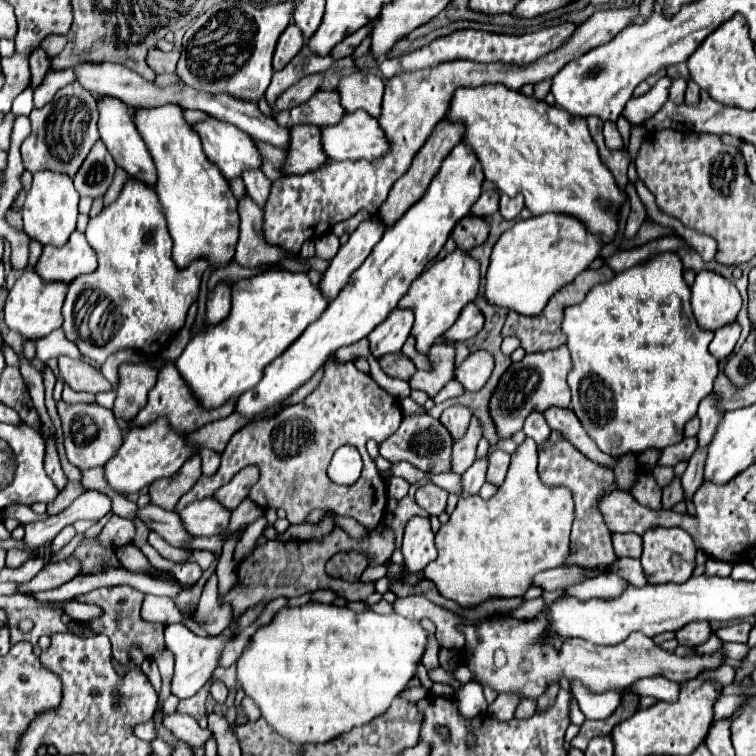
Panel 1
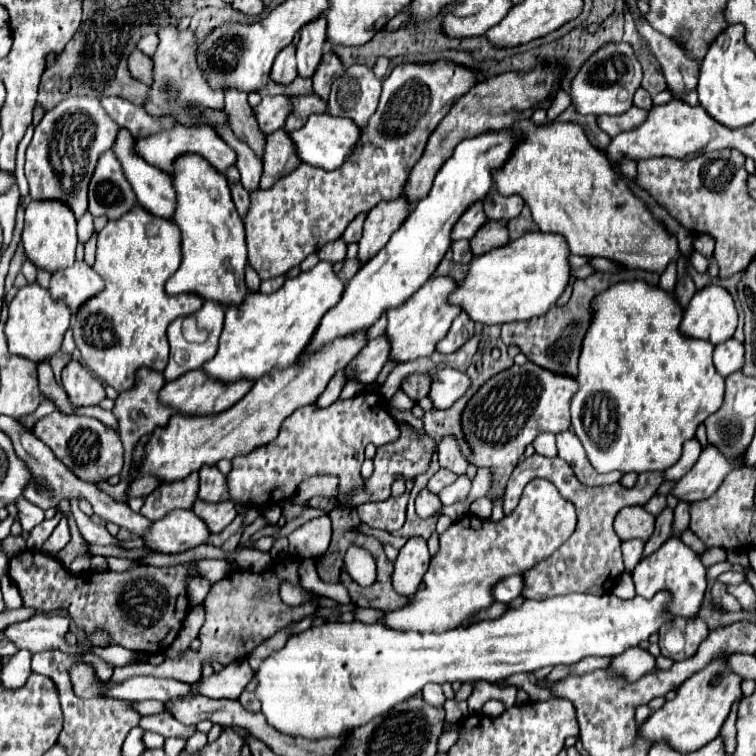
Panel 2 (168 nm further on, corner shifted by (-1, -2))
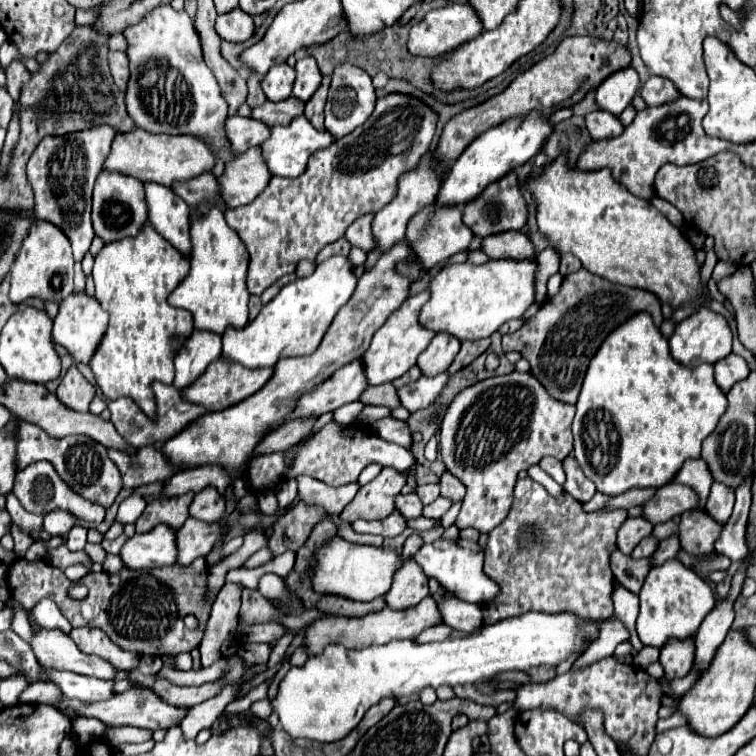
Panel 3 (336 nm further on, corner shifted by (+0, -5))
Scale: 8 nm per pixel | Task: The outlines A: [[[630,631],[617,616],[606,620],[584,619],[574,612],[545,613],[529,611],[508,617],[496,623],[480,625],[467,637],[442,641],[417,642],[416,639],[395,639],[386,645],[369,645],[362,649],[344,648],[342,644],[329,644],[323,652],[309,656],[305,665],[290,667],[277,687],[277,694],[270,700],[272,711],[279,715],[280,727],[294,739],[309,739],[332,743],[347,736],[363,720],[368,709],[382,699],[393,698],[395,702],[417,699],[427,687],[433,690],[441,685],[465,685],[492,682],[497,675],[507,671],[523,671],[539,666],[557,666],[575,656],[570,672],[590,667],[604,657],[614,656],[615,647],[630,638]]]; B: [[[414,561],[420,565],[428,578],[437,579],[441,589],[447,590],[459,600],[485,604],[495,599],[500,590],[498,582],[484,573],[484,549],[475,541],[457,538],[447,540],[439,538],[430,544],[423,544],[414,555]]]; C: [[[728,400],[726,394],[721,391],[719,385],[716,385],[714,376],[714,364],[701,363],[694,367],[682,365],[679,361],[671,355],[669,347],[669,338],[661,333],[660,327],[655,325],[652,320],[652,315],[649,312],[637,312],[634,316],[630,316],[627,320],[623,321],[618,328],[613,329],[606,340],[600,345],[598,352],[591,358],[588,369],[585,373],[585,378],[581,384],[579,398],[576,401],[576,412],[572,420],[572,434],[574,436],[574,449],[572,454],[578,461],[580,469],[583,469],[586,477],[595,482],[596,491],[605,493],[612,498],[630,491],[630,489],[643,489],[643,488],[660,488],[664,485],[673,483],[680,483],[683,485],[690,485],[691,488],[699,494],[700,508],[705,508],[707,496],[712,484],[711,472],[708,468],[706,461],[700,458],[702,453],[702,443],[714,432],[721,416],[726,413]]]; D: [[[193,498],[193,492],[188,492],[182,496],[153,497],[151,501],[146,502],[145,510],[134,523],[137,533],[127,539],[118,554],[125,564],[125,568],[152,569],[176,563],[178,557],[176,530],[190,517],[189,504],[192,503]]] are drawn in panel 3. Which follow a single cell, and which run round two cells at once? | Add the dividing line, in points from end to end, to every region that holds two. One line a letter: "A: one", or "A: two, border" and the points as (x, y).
A: two, border (604, 620), (595, 639), (576, 658)
B: one
C: two, border (699, 458), (688, 458), (678, 469), (672, 481)
D: two, border (175, 530), (167, 524), (160, 523), (146, 532), (137, 533)

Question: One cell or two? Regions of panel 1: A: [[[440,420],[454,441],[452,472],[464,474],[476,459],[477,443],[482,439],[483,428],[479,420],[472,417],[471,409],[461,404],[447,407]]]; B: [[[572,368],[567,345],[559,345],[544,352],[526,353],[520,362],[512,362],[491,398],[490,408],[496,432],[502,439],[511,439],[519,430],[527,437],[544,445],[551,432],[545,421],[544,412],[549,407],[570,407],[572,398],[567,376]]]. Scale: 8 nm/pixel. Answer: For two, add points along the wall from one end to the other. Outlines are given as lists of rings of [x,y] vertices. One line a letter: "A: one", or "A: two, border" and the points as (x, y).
A: two, border (472, 417), (463, 434), (454, 441)
B: two, border (543, 413), (534, 409), (524, 420), (521, 426), (522, 429)

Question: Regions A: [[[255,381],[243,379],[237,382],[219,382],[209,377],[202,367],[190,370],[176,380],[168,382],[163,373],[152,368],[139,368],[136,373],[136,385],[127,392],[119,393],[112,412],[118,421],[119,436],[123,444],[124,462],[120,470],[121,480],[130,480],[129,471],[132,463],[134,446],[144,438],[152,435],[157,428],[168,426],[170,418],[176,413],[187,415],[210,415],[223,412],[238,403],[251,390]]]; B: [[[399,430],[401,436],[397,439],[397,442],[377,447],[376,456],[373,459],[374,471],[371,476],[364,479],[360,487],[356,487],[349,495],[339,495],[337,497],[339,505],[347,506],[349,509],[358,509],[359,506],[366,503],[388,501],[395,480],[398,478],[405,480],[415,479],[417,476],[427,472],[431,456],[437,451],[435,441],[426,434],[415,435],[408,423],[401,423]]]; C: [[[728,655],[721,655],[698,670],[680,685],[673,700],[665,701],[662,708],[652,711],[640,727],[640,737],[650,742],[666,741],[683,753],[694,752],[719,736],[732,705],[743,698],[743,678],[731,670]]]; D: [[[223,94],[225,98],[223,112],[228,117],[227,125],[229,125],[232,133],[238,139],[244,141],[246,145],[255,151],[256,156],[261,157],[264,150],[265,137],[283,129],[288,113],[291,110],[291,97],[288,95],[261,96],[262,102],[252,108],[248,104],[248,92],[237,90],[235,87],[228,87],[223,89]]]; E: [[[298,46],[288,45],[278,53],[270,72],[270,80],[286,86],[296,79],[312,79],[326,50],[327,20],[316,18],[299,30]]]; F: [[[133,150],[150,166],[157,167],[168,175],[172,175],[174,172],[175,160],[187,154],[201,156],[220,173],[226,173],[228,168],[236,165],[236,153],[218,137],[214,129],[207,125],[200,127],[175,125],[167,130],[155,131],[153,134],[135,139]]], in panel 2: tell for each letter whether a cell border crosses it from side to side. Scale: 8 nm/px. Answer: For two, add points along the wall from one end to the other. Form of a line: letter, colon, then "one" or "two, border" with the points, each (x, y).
A: two, border (167, 381), (159, 390), (158, 397), (163, 403), (175, 407), (179, 412)
B: one
C: one
D: two, border (253, 108), (252, 115), (255, 118), (256, 127), (266, 135)
E: two, border (295, 46), (296, 61), (297, 76)
F: one

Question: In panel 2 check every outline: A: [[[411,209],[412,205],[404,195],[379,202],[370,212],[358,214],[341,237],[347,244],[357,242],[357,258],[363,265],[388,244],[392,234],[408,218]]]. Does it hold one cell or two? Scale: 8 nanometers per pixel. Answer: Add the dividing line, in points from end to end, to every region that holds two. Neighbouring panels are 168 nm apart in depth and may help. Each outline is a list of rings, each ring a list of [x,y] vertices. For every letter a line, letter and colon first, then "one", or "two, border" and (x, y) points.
A: two, border (367, 213), (362, 224), (361, 237), (357, 242)

